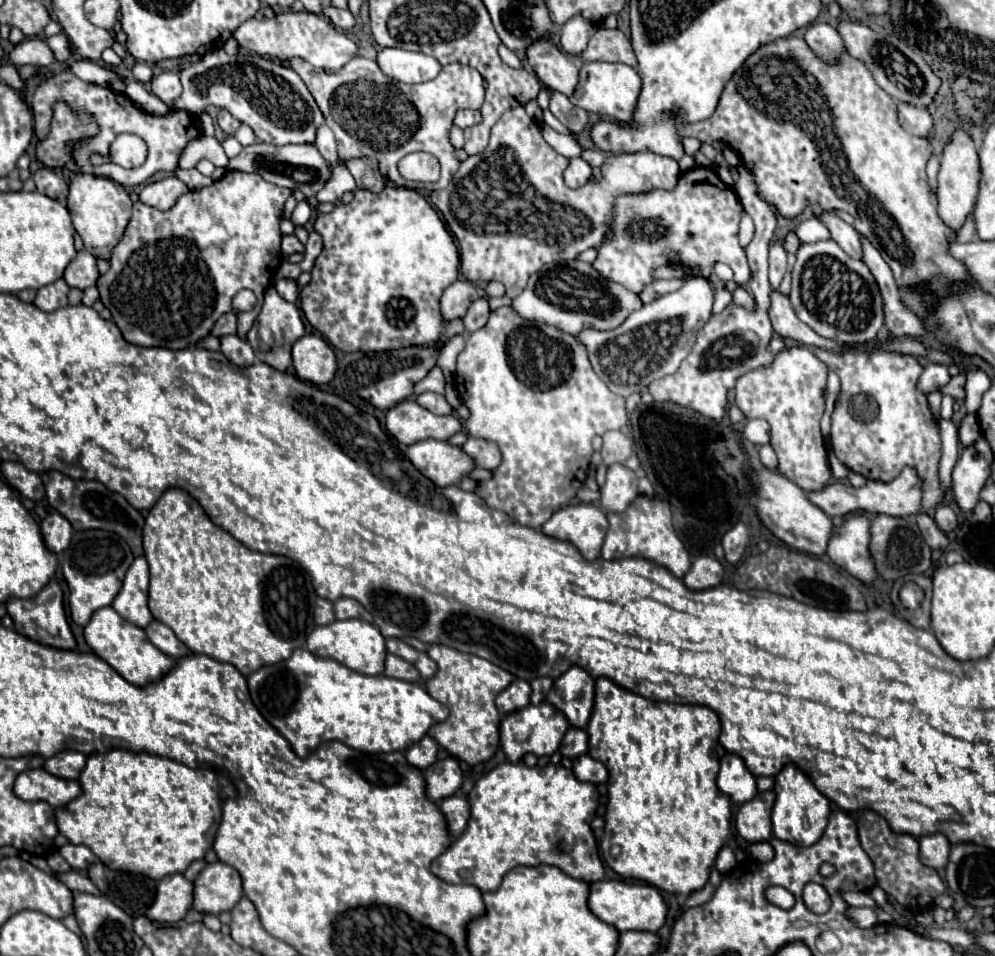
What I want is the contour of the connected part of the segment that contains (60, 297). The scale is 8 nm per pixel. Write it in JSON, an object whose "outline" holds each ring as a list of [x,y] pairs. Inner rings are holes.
{"outline":[[[57,279],[55,283],[45,285],[37,291],[35,305],[41,311],[55,311],[55,309],[67,305],[67,293],[69,293],[69,285],[63,279]]]}

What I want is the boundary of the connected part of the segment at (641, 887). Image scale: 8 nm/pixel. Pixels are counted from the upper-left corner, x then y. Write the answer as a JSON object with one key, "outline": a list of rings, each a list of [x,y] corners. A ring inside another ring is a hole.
{"outline":[[[597,881],[591,885],[589,909],[605,923],[617,927],[619,931],[659,931],[665,925],[667,903],[663,895],[645,883],[629,883],[629,881]]]}

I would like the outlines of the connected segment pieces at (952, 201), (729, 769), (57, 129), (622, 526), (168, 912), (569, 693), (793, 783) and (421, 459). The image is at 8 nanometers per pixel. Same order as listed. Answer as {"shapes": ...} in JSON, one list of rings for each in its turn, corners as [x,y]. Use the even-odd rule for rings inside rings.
{"shapes":[[[[955,129],[951,135],[951,141],[943,149],[941,157],[941,169],[937,175],[937,197],[939,197],[939,217],[951,227],[951,229],[961,229],[965,223],[965,217],[971,213],[975,207],[975,197],[977,197],[977,187],[979,187],[979,155],[975,149],[975,141],[969,133],[963,129]]],[[[727,753],[721,759],[721,771],[717,777],[719,789],[731,797],[733,803],[745,803],[757,795],[755,775],[747,769],[745,761],[739,755]]],[[[57,103],[49,137],[37,143],[37,157],[43,165],[61,169],[67,161],[71,161],[73,139],[83,139],[95,133],[97,127],[87,113],[77,115],[71,113],[65,103]]],[[[639,495],[633,503],[629,503],[629,507],[621,515],[607,515],[607,519],[609,519],[609,531],[605,535],[601,551],[603,559],[623,559],[641,555],[653,563],[667,567],[679,579],[685,575],[685,571],[689,571],[691,567],[689,553],[673,529],[671,507],[663,499]]],[[[181,873],[167,875],[157,885],[157,897],[147,911],[147,917],[159,923],[181,921],[193,905],[193,883]]],[[[571,667],[555,679],[547,701],[565,713],[573,727],[585,729],[595,699],[595,679],[581,667]]],[[[787,765],[777,777],[775,777],[775,807],[773,807],[773,835],[781,841],[789,841],[797,846],[809,847],[823,835],[829,819],[829,799],[813,787],[813,781],[797,767]]],[[[437,439],[413,443],[407,449],[407,457],[437,487],[457,485],[475,469],[473,459],[469,459],[461,447],[453,447],[447,441]]]]}

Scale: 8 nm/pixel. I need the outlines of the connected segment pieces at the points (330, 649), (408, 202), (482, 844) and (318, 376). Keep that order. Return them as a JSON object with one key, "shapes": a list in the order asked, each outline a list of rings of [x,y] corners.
{"shapes":[[[[345,619],[345,621],[333,621],[323,627],[315,627],[313,633],[307,637],[307,649],[313,651],[317,657],[329,657],[343,665],[347,665],[353,671],[365,673],[365,675],[379,675],[383,673],[385,665],[385,639],[379,633],[377,627],[369,625],[361,619]]],[[[385,187],[383,191],[379,193],[373,193],[373,191],[361,191],[357,189],[355,191],[355,197],[351,203],[345,203],[345,205],[337,205],[331,213],[321,213],[313,225],[313,229],[323,237],[323,251],[321,255],[317,257],[315,261],[315,267],[311,271],[313,279],[307,287],[301,289],[301,309],[307,317],[307,321],[337,349],[341,351],[363,351],[363,353],[369,353],[369,351],[391,351],[391,349],[401,349],[401,347],[433,347],[433,343],[447,343],[451,337],[455,335],[463,335],[465,333],[465,327],[463,327],[463,319],[453,319],[453,323],[445,323],[443,315],[441,315],[441,309],[439,309],[439,299],[441,299],[441,293],[457,281],[459,277],[459,251],[457,251],[457,245],[453,241],[453,237],[449,235],[445,223],[441,221],[439,213],[433,209],[433,205],[417,191],[413,189],[405,189],[405,187]]],[[[501,763],[491,773],[481,777],[473,791],[469,793],[471,819],[467,831],[453,841],[453,845],[439,855],[431,871],[447,883],[469,883],[485,891],[495,891],[501,885],[501,879],[507,871],[517,865],[555,865],[575,879],[593,883],[605,877],[603,861],[599,857],[597,839],[591,831],[591,821],[599,805],[599,791],[595,785],[579,781],[571,769],[563,765],[545,765],[545,767],[527,767],[525,763]]],[[[305,335],[293,345],[293,367],[299,379],[325,385],[335,377],[337,357],[323,337]]]]}

